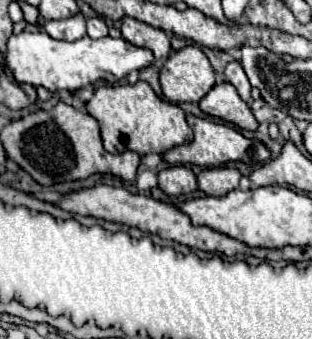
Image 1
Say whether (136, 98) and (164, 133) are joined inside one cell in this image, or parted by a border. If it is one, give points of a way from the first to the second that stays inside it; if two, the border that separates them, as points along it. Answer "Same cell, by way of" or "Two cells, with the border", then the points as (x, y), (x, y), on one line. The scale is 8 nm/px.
Same cell, by way of (155, 116)

